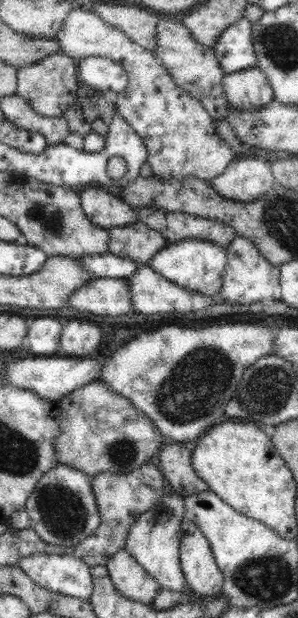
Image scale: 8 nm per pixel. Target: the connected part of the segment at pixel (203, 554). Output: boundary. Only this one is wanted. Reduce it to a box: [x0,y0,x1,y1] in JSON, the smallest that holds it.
[180,523,224,597]

